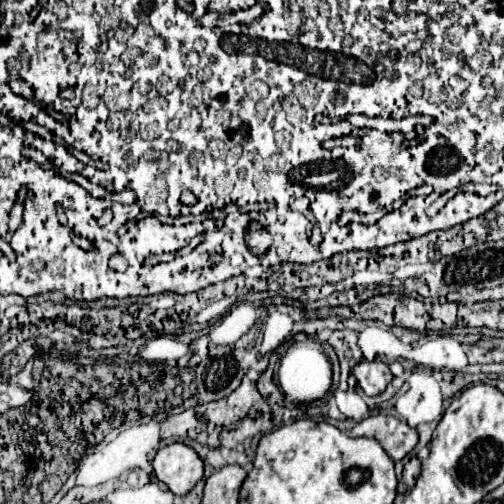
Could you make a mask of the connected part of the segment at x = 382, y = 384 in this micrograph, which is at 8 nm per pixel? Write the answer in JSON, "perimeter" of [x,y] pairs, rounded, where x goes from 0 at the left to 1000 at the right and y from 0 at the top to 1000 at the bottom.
{"perimeter":[[[750,712],[746,716],[714,716],[698,732],[698,740],[706,744],[710,764],[722,772],[722,780],[734,788],[762,780],[770,760],[778,756],[778,740],[774,740],[770,724]]]}

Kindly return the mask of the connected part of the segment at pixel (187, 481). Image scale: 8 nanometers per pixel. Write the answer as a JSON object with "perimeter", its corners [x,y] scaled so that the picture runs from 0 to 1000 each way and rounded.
{"perimeter":[[[341,879],[313,891],[302,923],[310,946],[329,958],[345,982],[369,982],[405,942],[401,911],[365,879]]]}

